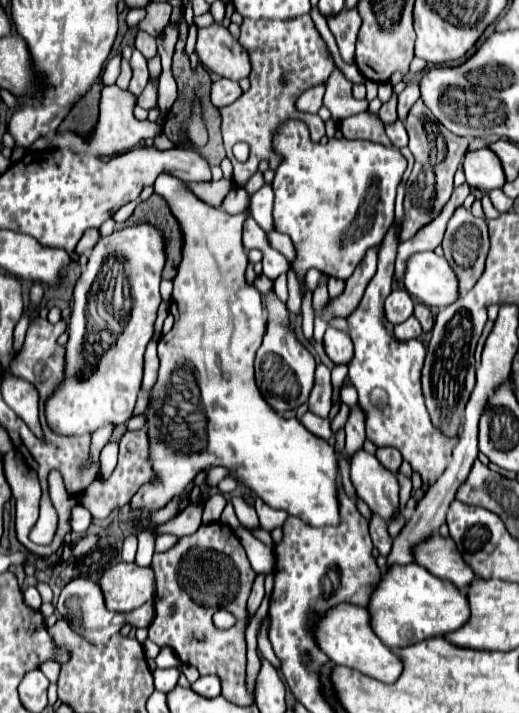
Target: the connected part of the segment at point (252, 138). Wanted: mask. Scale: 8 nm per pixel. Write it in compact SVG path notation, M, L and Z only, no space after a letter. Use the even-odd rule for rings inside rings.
M308 14L296 20L244 20L240 28L240 44L250 56L250 90L242 94L240 100L236 100L234 104L218 110L222 116L222 138L226 156L234 166L234 182L242 188L258 170L260 160L266 160L270 170L276 170L279 166L280 156L272 154L272 134L276 132L280 122L302 120L308 124L312 140L320 142L320 138L324 136L324 122L316 114L298 112L294 104L306 88L328 80L330 72L334 70L334 62ZM236 142L250 144L250 158L246 162L238 162L234 158L232 146Z

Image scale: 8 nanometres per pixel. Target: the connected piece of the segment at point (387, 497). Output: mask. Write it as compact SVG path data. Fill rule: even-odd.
M360 448L350 456L350 480L356 494L370 506L372 512L380 514L384 520L392 522L398 508L398 480L388 472L376 456Z

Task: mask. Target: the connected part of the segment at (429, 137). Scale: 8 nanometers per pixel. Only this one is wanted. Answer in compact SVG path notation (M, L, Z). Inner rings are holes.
M418 100L410 112L408 112L408 136L410 136L410 144L408 148L414 154L414 170L410 174L410 180L406 182L406 196L404 196L404 224L402 224L402 232L400 232L400 240L408 240L412 238L420 228L424 228L428 222L432 222L436 218L436 214L442 210L442 206L448 202L454 186L452 180L462 156L468 148L468 138L456 136L452 132L448 132L438 120L430 118L430 110L424 108L422 100Z

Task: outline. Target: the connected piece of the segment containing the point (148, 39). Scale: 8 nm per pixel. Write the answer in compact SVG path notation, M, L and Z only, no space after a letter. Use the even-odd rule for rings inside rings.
M140 30L136 34L136 50L140 50L142 56L146 60L150 60L150 58L156 56L156 40L152 36L148 36L144 30Z

